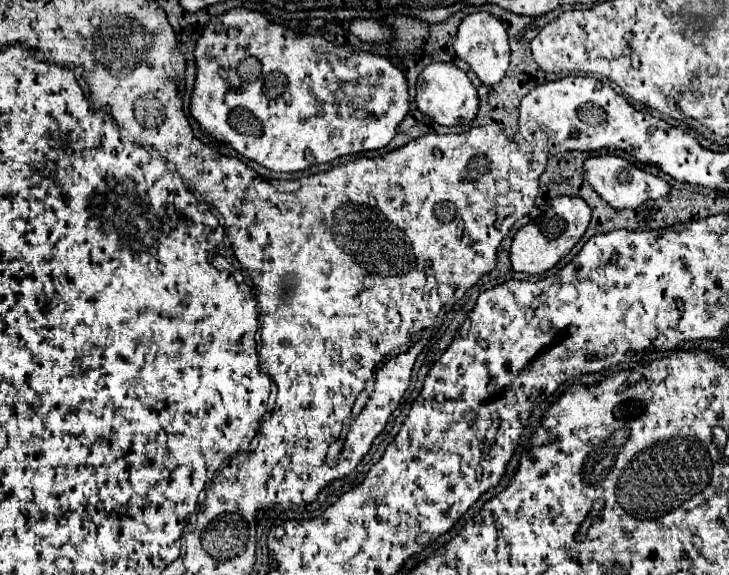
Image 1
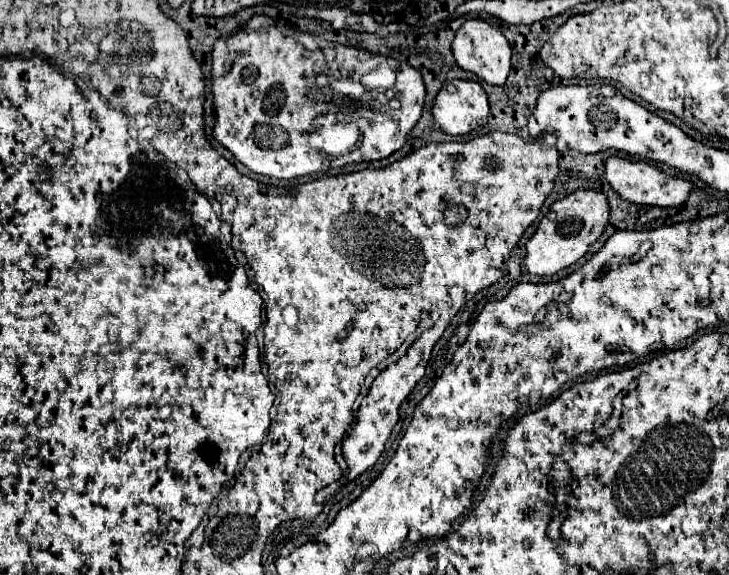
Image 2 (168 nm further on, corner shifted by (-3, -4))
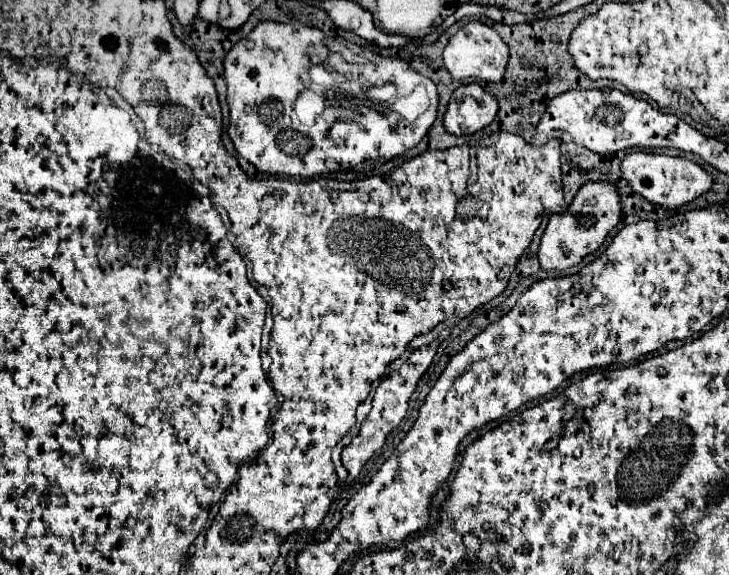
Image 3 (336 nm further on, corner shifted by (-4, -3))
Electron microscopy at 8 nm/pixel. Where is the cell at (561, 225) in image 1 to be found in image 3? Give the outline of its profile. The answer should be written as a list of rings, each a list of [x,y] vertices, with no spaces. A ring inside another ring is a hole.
[[[588,181],[580,187],[578,195],[564,213],[554,213],[540,239],[538,261],[544,271],[562,271],[578,265],[588,253],[594,253],[606,239],[612,227],[620,221],[620,199],[612,183]],[[594,201],[594,205],[592,205]]]

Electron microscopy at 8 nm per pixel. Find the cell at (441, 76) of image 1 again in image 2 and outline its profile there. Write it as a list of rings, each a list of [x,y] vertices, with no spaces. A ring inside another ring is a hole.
[[[473,80],[445,82],[435,98],[433,116],[445,134],[469,134],[471,130],[487,124],[487,94],[483,86]]]

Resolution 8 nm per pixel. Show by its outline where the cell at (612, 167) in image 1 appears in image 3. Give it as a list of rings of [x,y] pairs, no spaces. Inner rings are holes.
[[[628,153],[620,165],[622,177],[628,179],[634,193],[644,197],[654,205],[662,205],[668,209],[682,207],[688,201],[694,201],[702,193],[712,187],[712,175],[708,175],[700,165],[680,157],[668,155],[652,155],[652,153]]]

